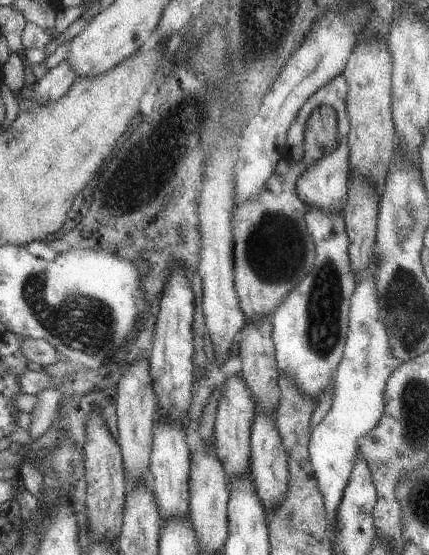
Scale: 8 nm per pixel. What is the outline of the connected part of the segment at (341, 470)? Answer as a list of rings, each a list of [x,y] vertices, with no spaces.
[[[374,260],[363,272],[350,297],[349,325],[342,358],[333,376],[331,405],[309,436],[309,461],[322,495],[327,530],[330,532],[335,527],[336,509],[354,466],[353,462],[357,458],[358,440],[378,422],[384,404],[382,391],[386,381],[392,371],[402,363],[391,355],[387,334],[379,318],[374,280],[376,263]]]

